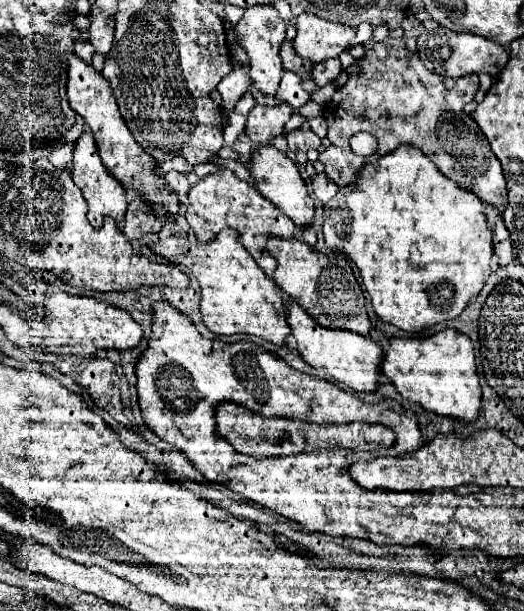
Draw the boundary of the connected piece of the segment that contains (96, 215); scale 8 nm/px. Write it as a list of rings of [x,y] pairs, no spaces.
[[[85,131],[77,139],[77,143],[73,147],[73,169],[71,169],[71,173],[73,173],[75,185],[83,191],[83,197],[85,197],[85,201],[89,205],[87,217],[89,217],[89,223],[93,227],[101,225],[103,215],[111,215],[115,221],[123,219],[125,209],[127,209],[127,189],[101,163],[99,151],[97,151],[97,145],[95,145],[95,137],[93,137],[91,131]]]

